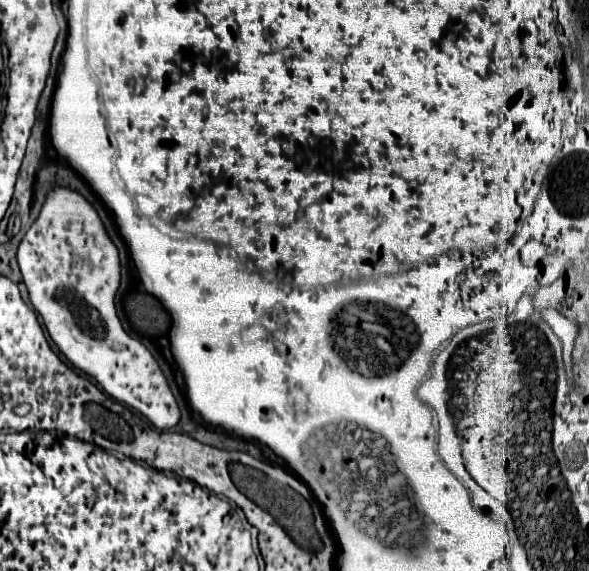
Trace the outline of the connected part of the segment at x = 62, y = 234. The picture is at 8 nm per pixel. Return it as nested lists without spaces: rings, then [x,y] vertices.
[[[55,188],[35,220],[35,224],[27,230],[23,242],[19,244],[17,262],[23,274],[23,280],[29,290],[29,298],[33,308],[43,316],[47,332],[57,348],[65,354],[65,358],[79,370],[93,376],[101,388],[113,396],[117,402],[133,408],[141,416],[145,416],[155,428],[167,430],[173,428],[181,414],[177,402],[167,386],[167,380],[151,356],[151,352],[135,338],[131,338],[117,314],[115,314],[115,290],[119,288],[119,252],[115,244],[109,240],[107,232],[103,230],[103,222],[99,220],[95,208],[77,192],[69,188]]]

